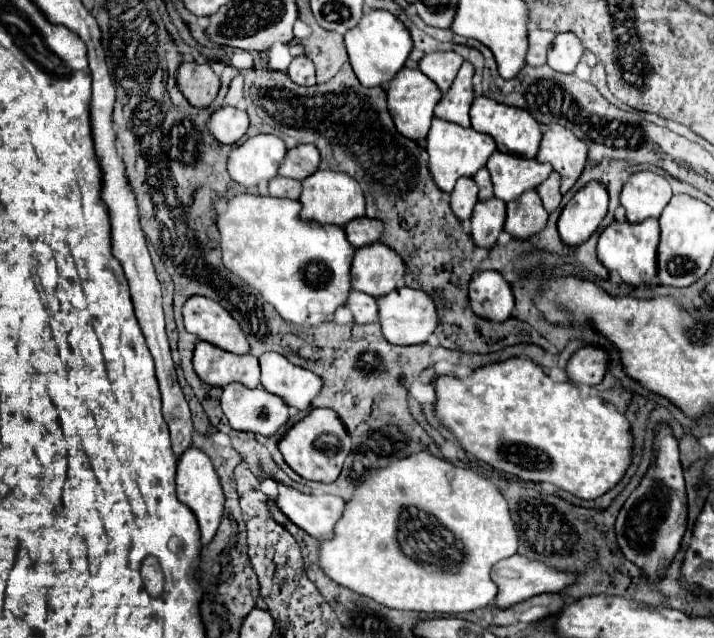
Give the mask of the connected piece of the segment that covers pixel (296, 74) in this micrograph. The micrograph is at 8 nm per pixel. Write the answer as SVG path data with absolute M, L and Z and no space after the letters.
M298 55L292 59L292 63L288 67L288 75L300 85L314 85L316 83L314 63L310 63L310 59L306 55Z

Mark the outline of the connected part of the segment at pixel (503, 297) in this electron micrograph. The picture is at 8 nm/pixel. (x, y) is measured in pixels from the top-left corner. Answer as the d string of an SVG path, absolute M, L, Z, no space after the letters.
M478 271L470 281L470 305L476 315L506 321L514 311L512 285L498 271Z

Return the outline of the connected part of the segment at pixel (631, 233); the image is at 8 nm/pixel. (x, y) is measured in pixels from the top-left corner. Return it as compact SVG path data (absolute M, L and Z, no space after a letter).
M646 219L644 223L632 225L632 223L610 223L598 239L598 259L600 263L612 271L618 273L620 279L632 287L648 285L656 277L656 247L658 247L658 221Z

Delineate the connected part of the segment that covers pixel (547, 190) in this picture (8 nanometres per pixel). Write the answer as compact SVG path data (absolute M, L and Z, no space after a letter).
M552 171L550 177L536 187L536 191L538 191L540 197L542 197L544 209L546 209L548 213L556 211L558 205L560 205L560 201L562 201L562 195L560 195L560 175L558 175L556 171Z

